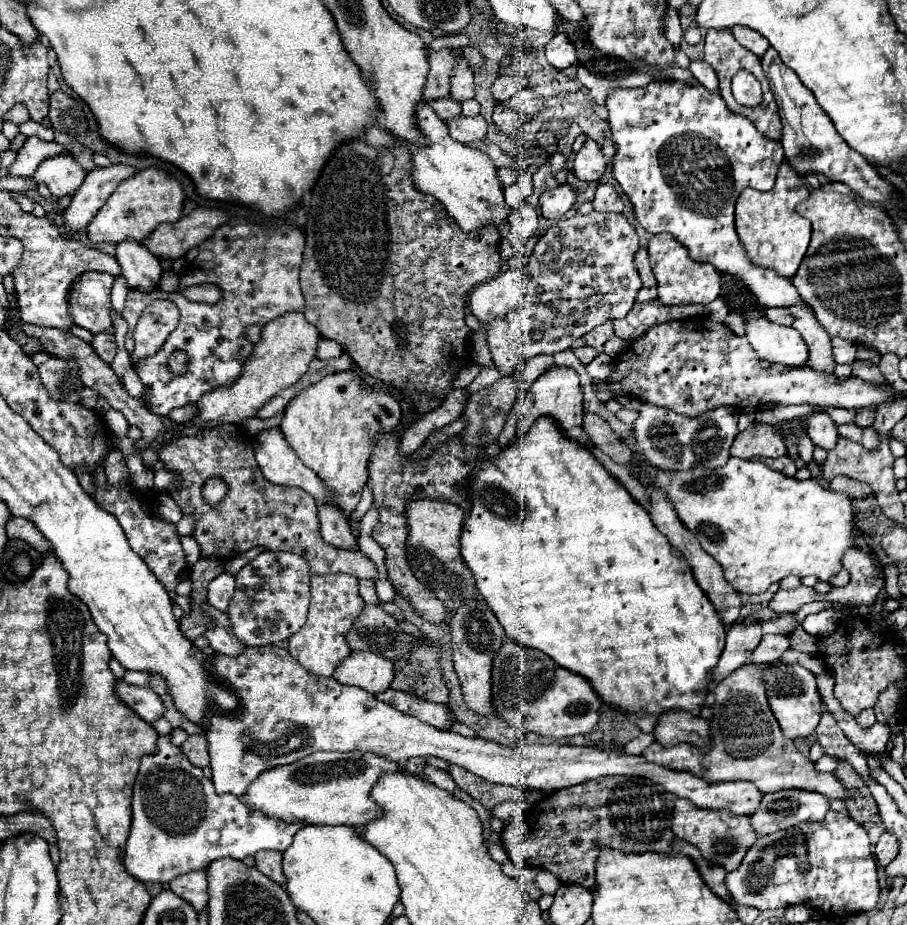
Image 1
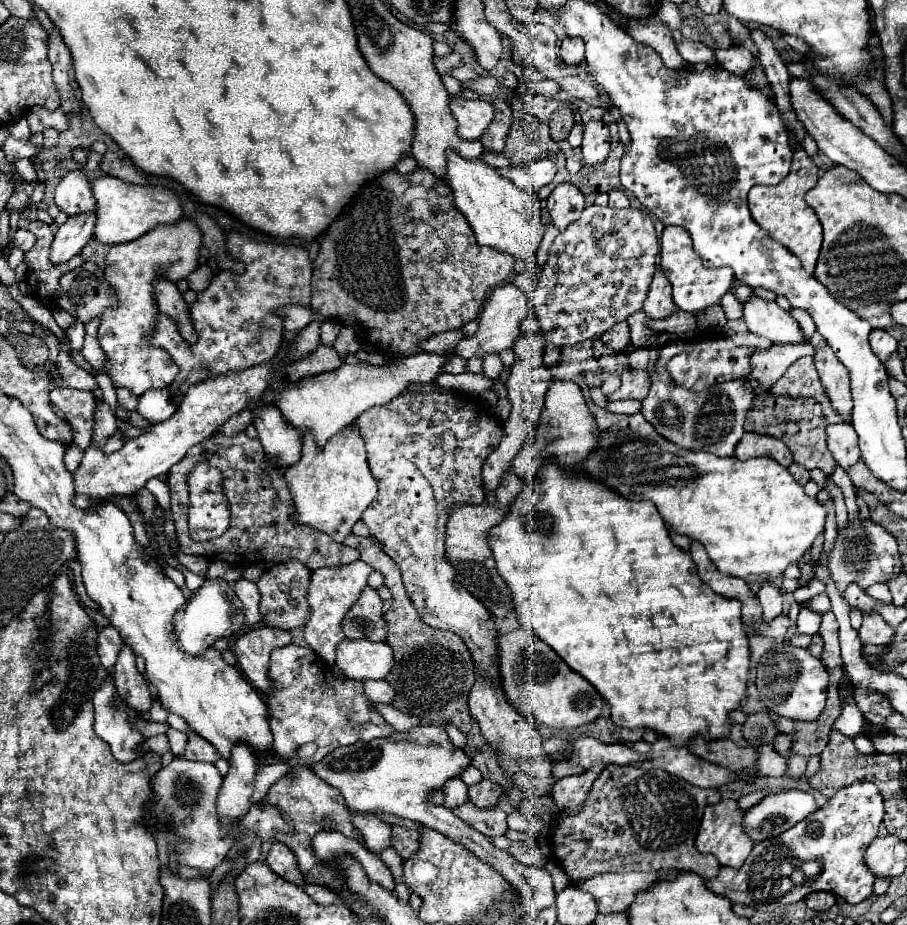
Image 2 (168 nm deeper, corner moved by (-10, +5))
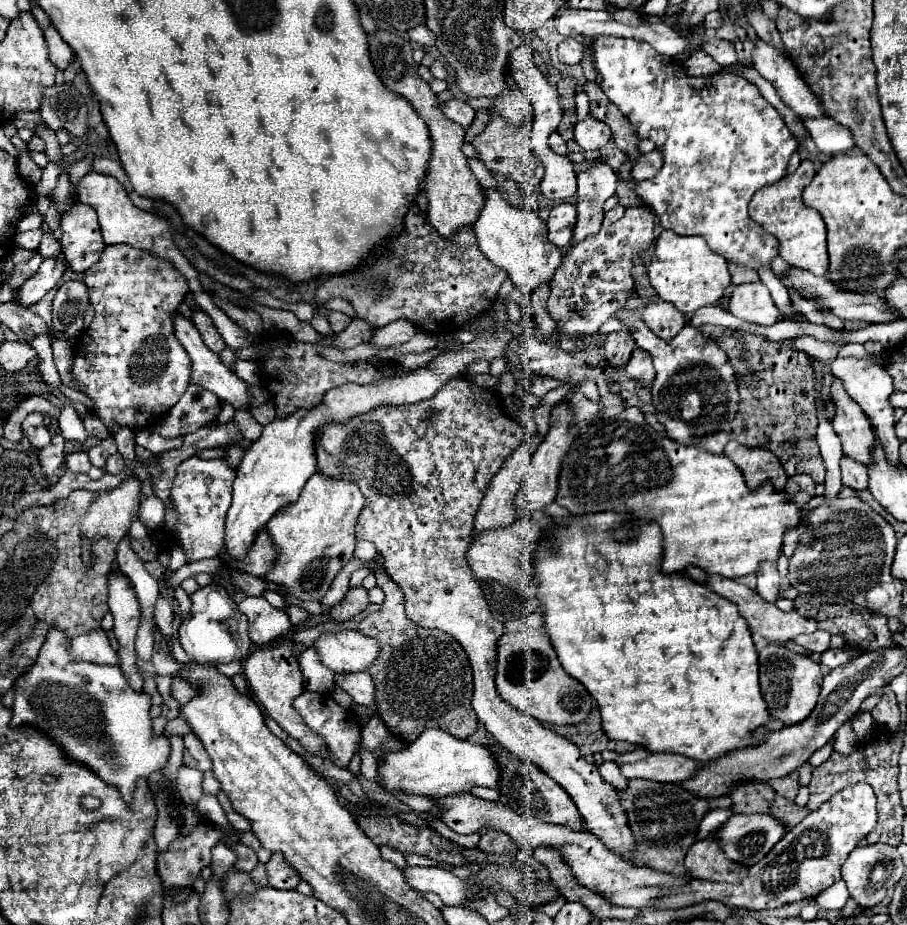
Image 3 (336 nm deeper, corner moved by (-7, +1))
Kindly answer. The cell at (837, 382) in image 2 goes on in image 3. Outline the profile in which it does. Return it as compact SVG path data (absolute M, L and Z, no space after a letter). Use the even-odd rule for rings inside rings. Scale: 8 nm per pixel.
M837 378L833 380L831 394L837 408L833 428L835 434L841 438L843 454L857 460L859 464L871 464L871 450L875 446L875 438L867 416L863 414L863 410L859 410L857 402L847 396L843 384Z

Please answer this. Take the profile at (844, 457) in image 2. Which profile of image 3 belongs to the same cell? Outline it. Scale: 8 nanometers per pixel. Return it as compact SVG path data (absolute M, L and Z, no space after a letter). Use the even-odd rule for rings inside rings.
M847 456L841 458L841 482L843 482L843 486L849 486L857 492L863 492L863 490L867 490L867 480L869 480L867 476L869 474L867 474L867 468L863 464L859 464Z

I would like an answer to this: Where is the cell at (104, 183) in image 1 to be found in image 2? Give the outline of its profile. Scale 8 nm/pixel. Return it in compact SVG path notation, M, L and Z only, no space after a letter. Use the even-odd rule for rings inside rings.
M96 212L94 214L78 214L74 218L68 218L62 226L58 226L52 248L50 248L50 260L54 264L68 262L72 256L80 254L84 244L92 238L96 222Z

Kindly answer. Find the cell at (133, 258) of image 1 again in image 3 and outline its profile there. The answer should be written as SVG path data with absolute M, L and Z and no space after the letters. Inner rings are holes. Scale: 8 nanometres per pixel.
M175 316L175 336L179 338L179 342L185 346L187 354L191 356L191 362L193 362L193 376L191 376L191 382L203 386L205 390L211 390L213 394L217 394L221 400L227 400L231 402L235 408L249 408L251 406L251 396L249 396L249 384L243 382L233 370L229 370L227 366L223 366L223 362L219 360L217 354L213 354L205 342L201 340L197 328L193 322L185 320L183 316Z

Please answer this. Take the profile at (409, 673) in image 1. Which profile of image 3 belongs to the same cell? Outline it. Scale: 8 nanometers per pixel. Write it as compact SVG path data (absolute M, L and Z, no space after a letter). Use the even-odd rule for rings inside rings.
M353 558L333 580L329 592L319 600L323 606L335 606L349 588L349 576L357 568L369 568L377 576L377 586L385 592L381 610L371 618L363 618L361 634L379 642L379 654L367 668L375 682L377 712L391 734L401 742L413 742L425 728L441 728L449 734L465 738L477 728L477 714L471 708L473 672L461 644L447 632L417 626L405 614L405 598L389 574L377 568L375 562Z

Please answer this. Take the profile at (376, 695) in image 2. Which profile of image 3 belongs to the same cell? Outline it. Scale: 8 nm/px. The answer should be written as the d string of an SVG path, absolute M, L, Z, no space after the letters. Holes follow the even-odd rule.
M355 672L355 674L335 674L335 684L349 692L349 696L367 708L375 712L375 688L373 680L367 672Z

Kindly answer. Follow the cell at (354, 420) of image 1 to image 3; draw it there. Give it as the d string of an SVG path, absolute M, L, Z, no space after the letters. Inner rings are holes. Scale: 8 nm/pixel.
M313 474L299 500L267 524L267 532L277 546L277 556L275 566L265 574L265 582L281 586L299 600L321 600L333 578L353 558L357 542L355 522L363 506L365 498L355 482Z

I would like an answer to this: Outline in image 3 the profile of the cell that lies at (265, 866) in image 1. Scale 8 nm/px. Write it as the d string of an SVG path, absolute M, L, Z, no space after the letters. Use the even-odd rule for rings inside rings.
M273 852L271 860L267 862L267 878L269 886L277 890L295 890L297 884L301 882L299 874L295 874L295 870L287 866L287 860L279 852Z

